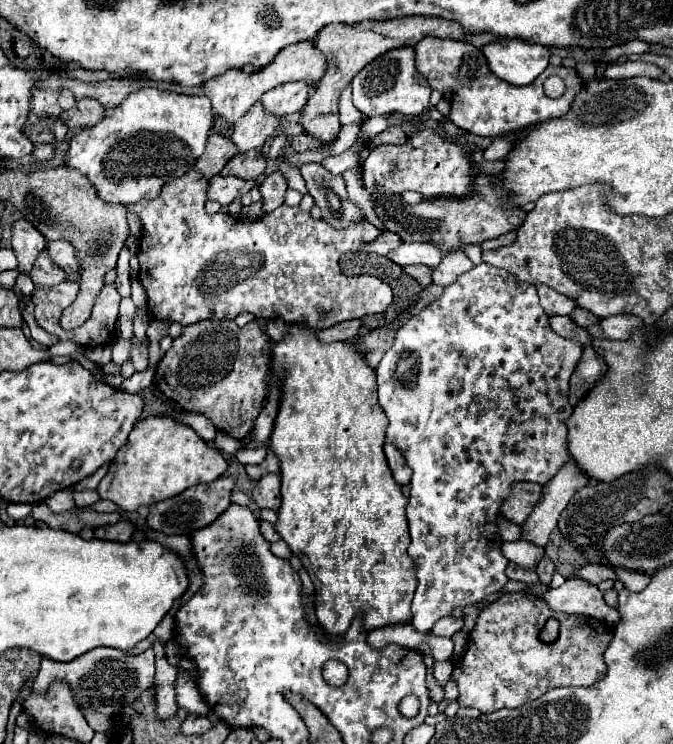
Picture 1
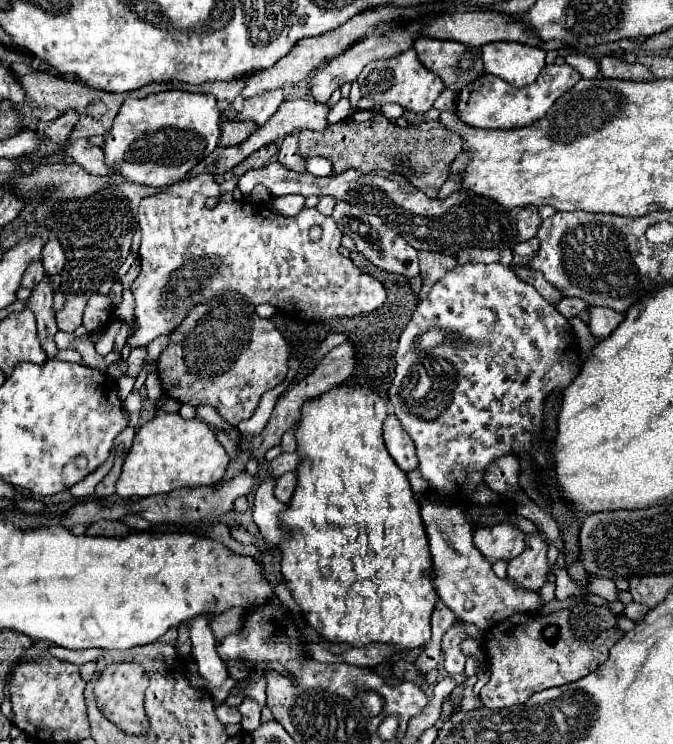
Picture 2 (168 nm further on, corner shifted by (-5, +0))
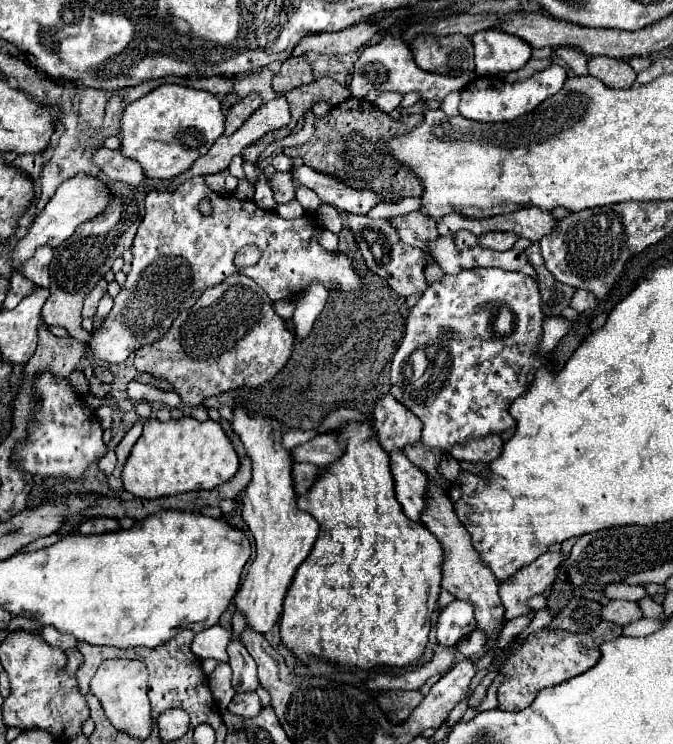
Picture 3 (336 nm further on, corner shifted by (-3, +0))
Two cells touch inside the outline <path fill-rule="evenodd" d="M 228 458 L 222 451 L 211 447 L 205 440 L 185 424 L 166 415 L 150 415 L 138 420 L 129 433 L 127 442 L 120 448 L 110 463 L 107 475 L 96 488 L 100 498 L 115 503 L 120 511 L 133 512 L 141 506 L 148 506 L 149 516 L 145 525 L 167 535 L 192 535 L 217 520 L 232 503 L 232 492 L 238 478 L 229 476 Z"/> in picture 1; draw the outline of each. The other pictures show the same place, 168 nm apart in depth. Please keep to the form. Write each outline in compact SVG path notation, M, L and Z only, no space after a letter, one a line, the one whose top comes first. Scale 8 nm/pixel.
M150 415L135 423L126 444L118 450L115 459L110 463L107 475L103 477L96 490L100 498L115 503L120 511L131 513L141 506L155 504L160 500L181 494L183 490L195 484L217 480L221 475L229 472L228 462L227 456L222 451L208 445L190 426L176 422L166 415Z
M230 474L221 475L220 478L209 483L195 484L183 490L181 494L148 505L149 516L146 518L145 525L153 531L158 530L167 535L188 536L192 535L193 531L209 526L231 506L232 492L234 492L238 478L231 478Z

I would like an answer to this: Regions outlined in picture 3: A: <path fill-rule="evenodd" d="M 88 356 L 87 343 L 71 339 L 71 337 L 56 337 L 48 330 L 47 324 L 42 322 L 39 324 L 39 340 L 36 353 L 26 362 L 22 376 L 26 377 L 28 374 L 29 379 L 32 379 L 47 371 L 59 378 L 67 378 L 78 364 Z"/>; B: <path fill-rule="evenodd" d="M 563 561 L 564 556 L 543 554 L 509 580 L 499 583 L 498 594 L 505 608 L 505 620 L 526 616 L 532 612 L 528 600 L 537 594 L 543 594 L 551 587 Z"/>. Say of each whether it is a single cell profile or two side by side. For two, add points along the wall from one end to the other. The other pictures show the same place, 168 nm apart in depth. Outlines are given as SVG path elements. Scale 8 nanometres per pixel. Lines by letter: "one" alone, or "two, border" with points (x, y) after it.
A: one
B: one

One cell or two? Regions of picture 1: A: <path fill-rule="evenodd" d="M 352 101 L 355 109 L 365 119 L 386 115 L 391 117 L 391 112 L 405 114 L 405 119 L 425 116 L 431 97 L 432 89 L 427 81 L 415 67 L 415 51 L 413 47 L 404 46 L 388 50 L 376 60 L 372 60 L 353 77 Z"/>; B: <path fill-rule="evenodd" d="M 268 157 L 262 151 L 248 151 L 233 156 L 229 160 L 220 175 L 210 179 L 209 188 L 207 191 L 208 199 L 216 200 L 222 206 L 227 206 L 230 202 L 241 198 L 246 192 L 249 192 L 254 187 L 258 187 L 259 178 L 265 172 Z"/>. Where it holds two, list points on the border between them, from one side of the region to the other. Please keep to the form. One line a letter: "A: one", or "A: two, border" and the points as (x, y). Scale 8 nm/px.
A: one
B: two, border (220, 175), (239, 175), (244, 179), (255, 179), (258, 181)

